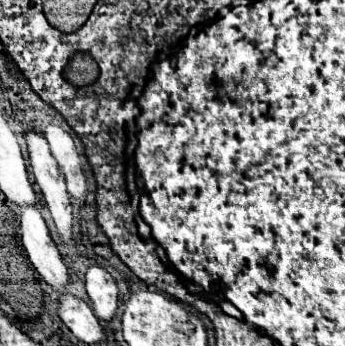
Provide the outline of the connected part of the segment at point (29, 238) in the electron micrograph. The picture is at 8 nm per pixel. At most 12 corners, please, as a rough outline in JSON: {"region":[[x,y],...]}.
{"region":[[21,206],[19,234],[31,264],[59,292],[65,266],[37,206]]}

